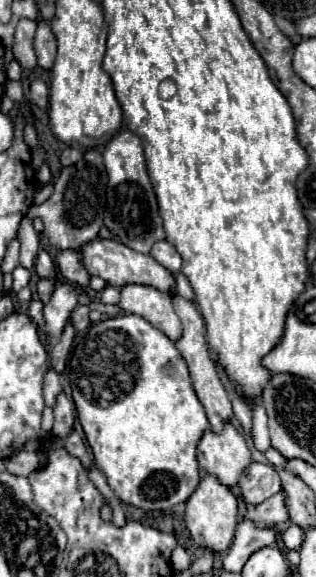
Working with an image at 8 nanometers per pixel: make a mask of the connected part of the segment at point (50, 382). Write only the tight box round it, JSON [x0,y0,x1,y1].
[44,369,62,407]

